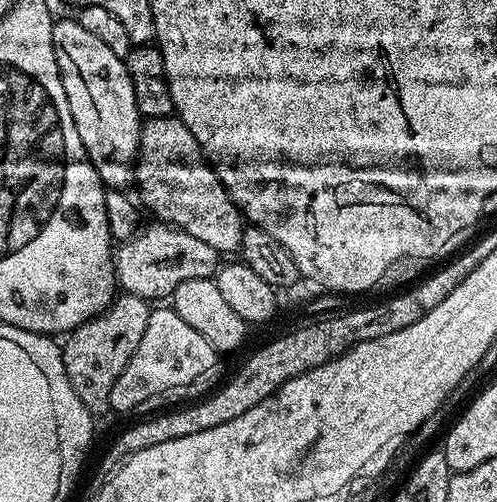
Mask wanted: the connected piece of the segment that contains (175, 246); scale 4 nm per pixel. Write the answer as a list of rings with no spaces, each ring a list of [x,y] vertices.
[[[162,222],[144,223],[138,232],[122,241],[114,249],[115,279],[118,287],[128,296],[140,296],[148,302],[159,302],[170,297],[181,282],[189,278],[212,279],[221,263],[221,253],[206,242],[193,238],[185,230]]]

